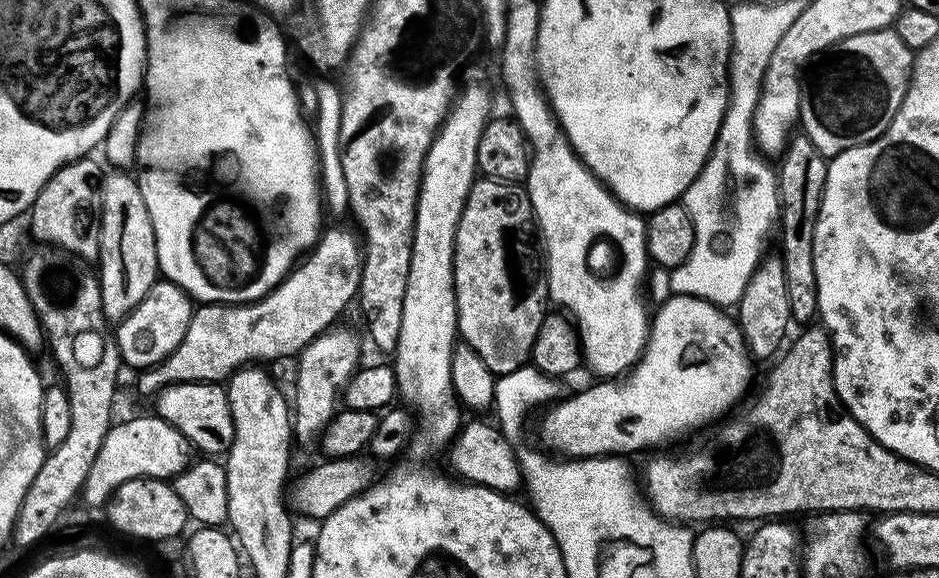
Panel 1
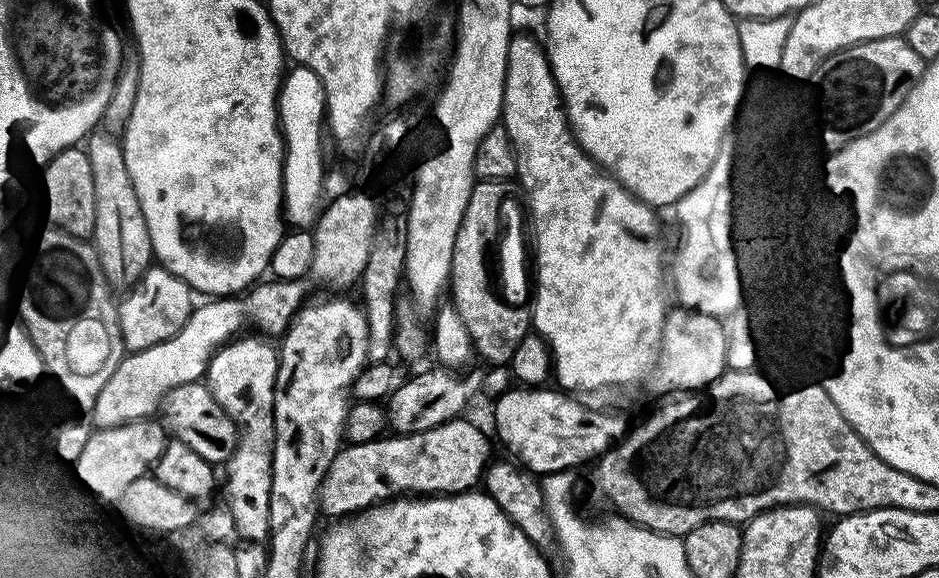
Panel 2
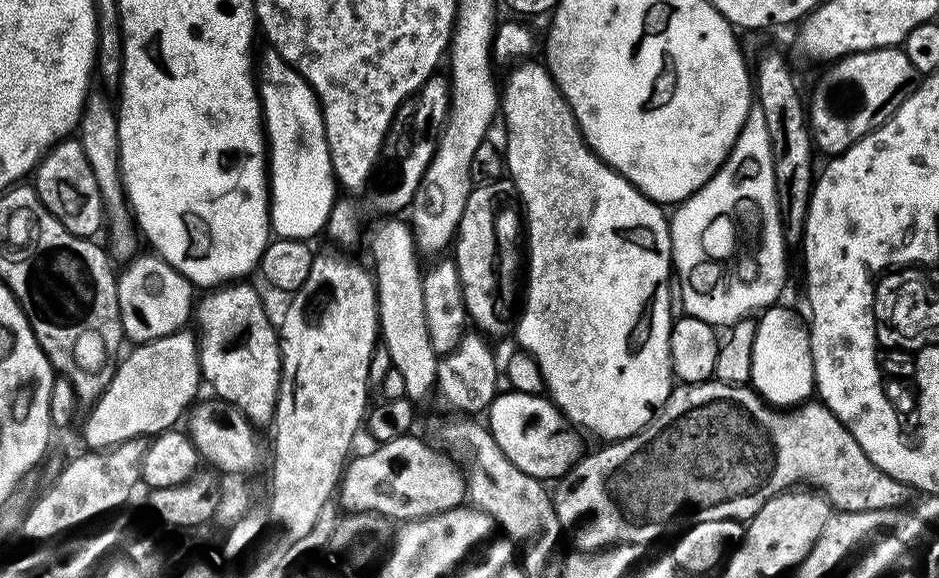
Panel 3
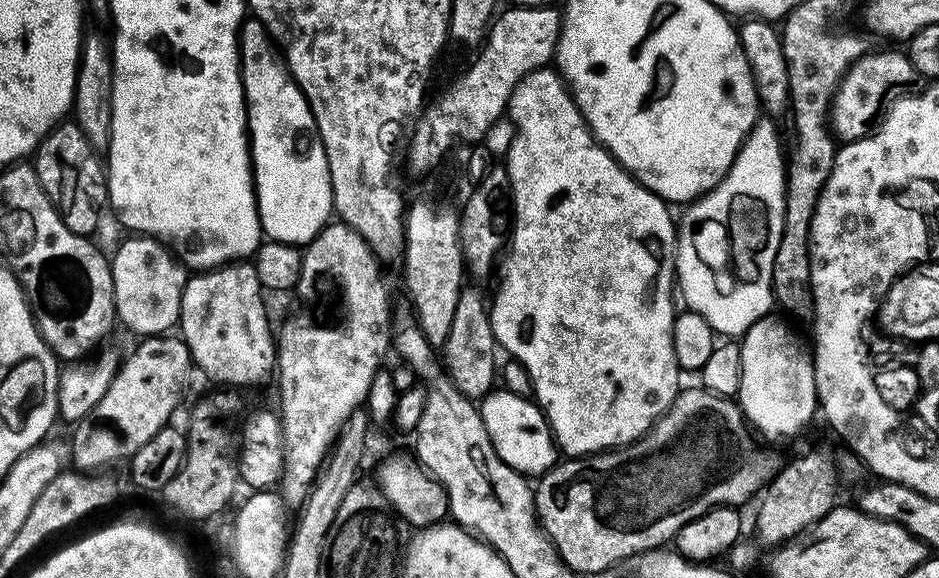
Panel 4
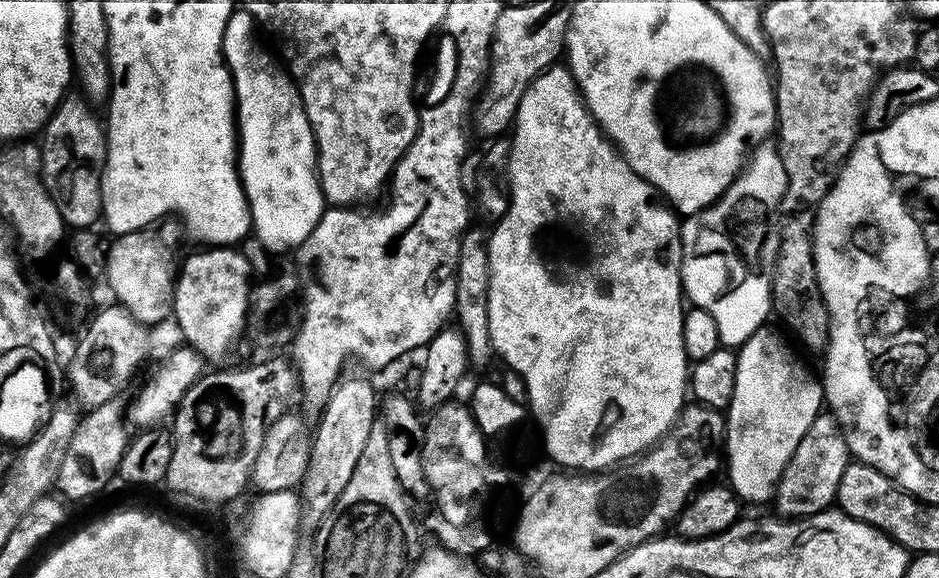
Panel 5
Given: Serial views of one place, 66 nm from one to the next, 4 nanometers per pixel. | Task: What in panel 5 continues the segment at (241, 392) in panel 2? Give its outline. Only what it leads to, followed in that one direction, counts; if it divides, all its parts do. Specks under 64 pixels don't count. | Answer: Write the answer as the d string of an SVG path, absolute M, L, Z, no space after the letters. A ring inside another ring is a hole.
M208 246L203 250L196 250L200 252L196 252L193 256L188 256L184 260L184 265L179 265L178 275L176 278L176 289L174 290L174 294L172 295L172 316L174 317L174 321L176 320L176 324L180 327L180 332L184 335L183 343L187 345L187 347L191 348L194 352L199 352L201 357L205 361L208 360L220 360L224 355L227 354L228 351L231 350L232 347L236 344L236 339L241 339L242 333L245 331L247 322L248 322L248 302L250 299L250 283L248 284L248 279L254 276L254 273L251 268L250 262L247 261L246 257L243 256L241 249L236 246Z

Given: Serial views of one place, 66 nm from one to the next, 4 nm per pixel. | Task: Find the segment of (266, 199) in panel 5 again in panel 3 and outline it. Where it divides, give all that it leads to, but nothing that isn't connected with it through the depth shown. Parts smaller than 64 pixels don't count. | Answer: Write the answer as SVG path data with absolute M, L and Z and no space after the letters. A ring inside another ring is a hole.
M268 46L265 49L258 56L258 91L270 173L270 228L277 237L308 242L312 240L311 236L321 235L325 231L332 206L338 199L338 185L336 176L332 173L330 150L326 142L326 126L318 98L306 78L292 69L275 48Z

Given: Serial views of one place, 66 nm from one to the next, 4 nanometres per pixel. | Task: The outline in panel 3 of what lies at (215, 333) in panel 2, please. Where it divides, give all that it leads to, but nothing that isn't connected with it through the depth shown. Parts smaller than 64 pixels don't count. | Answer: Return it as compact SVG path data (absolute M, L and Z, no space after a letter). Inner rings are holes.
M183 328L166 338L137 345L119 361L107 390L91 405L92 413L84 420L84 440L89 449L103 450L123 441L160 435L177 425L178 418L195 401L192 393L202 386L198 340L193 331L188 331Z

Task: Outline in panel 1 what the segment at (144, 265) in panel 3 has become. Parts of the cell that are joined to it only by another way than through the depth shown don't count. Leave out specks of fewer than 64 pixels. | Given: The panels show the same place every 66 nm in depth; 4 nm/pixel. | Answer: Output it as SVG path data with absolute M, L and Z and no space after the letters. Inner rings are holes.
M163 278L157 279L154 286L150 286L150 294L139 306L132 311L124 320L115 325L114 335L116 345L120 348L120 359L125 365L128 364L135 370L145 370L160 364L179 346L179 343L186 336L187 327L190 326L192 314L194 311L194 301L188 293L182 291L177 284Z

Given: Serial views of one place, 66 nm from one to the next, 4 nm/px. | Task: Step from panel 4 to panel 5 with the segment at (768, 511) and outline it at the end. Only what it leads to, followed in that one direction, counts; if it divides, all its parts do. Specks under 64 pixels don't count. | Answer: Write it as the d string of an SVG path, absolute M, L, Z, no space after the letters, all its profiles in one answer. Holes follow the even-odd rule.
M821 414L810 422L806 434L802 434L802 442L798 442L798 450L790 454L790 462L780 475L774 493L774 505L781 517L799 518L813 516L819 512L831 509L836 499L838 482L842 474L848 469L850 453L848 443L844 441L844 434L840 430L840 423L831 414Z

